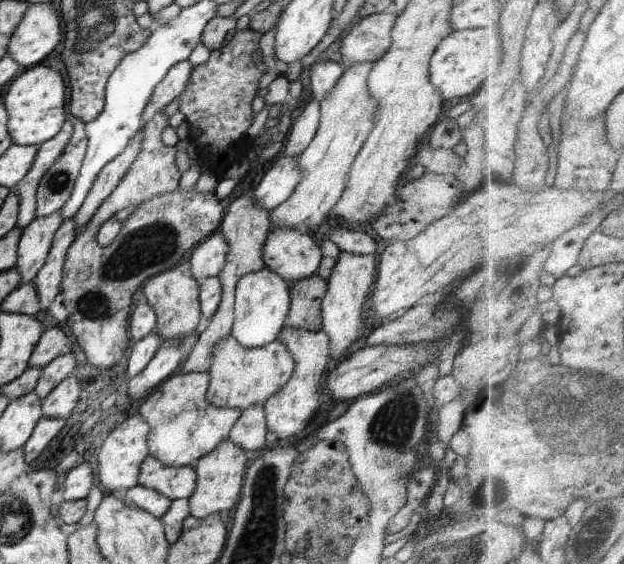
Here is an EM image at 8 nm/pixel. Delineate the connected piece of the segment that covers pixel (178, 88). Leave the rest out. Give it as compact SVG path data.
M188 59L178 62L173 68L169 69L165 78L153 90L153 94L151 94L145 110L141 114L143 124L145 124L145 121L149 121L149 118L155 117L155 114L164 110L172 100L175 100L175 98L183 93L187 82L189 82L191 71L192 65Z

